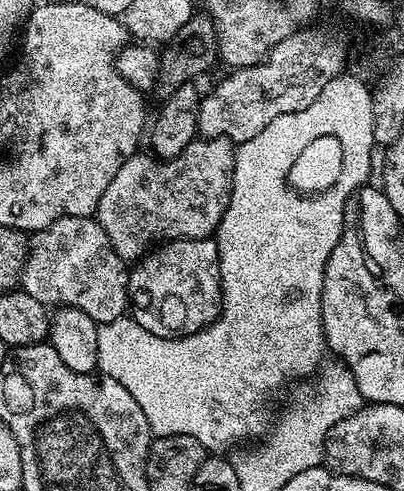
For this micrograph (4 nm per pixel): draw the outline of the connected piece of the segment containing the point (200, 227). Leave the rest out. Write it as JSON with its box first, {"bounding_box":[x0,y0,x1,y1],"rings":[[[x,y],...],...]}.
{"bounding_box":[95,138,234,262],"rings":[[[198,138],[192,140],[173,160],[134,154],[127,162],[123,162],[123,166],[119,166],[119,174],[111,178],[111,186],[107,186],[103,198],[99,198],[95,213],[95,219],[103,226],[111,246],[115,246],[115,254],[119,254],[126,262],[136,262],[150,250],[171,240],[204,241],[205,236],[212,237],[223,218],[231,194],[234,151],[232,140]]]}

